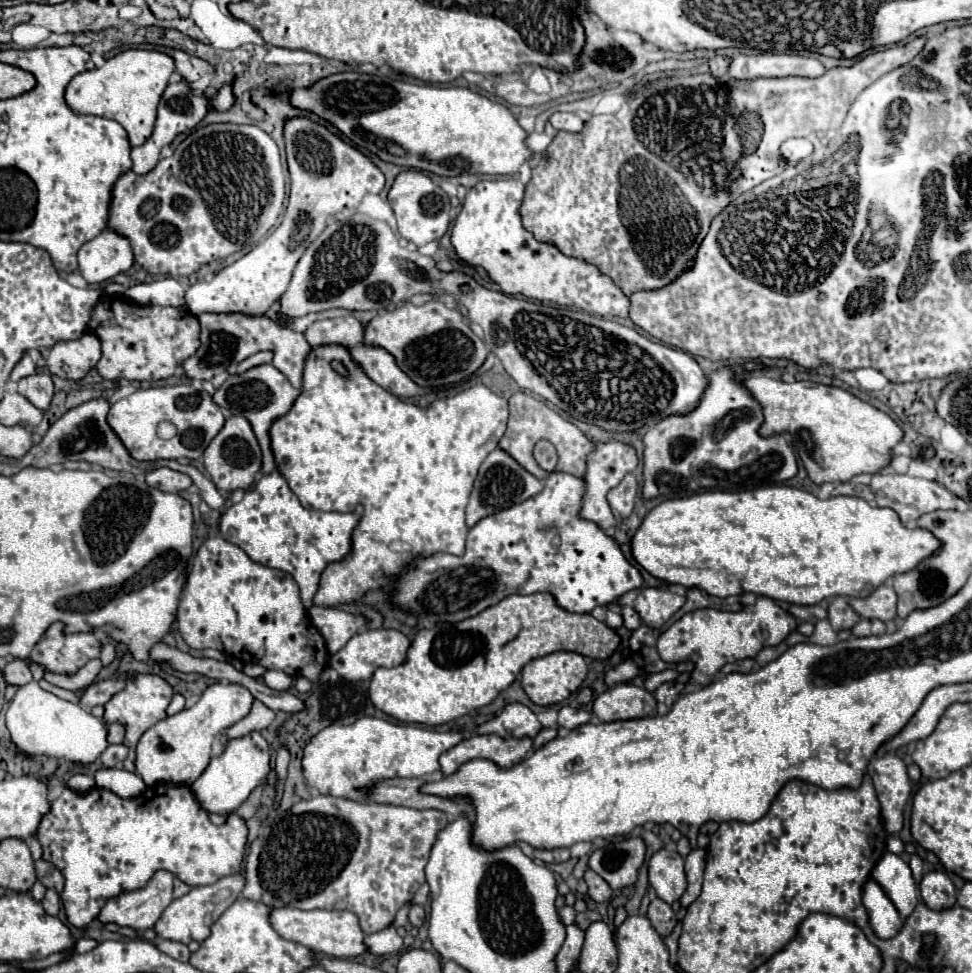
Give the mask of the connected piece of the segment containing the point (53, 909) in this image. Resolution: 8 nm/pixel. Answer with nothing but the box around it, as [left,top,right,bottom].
[42,890,60,916]

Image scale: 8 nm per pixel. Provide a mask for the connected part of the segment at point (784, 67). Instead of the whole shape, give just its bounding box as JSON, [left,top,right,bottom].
[728,54,824,80]

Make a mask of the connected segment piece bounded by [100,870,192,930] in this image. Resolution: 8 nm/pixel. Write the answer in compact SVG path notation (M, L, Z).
M158 870L158 872L150 878L150 882L148 882L144 888L138 888L138 890L132 890L132 892L122 892L120 896L110 898L110 900L106 902L106 906L102 908L102 912L100 912L100 922L102 922L102 924L114 922L114 924L128 926L128 928L134 928L134 930L148 930L148 928L152 928L152 926L156 924L156 920L160 918L160 914L164 912L164 908L166 908L172 900L176 900L176 898L188 894L190 890L192 890L192 886L188 886L186 882L182 882L182 880L180 880L178 876L174 876L172 872L168 872L168 870Z

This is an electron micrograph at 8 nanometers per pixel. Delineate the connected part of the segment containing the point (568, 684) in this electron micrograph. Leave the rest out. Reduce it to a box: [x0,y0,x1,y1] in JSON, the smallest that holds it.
[522,652,588,706]

